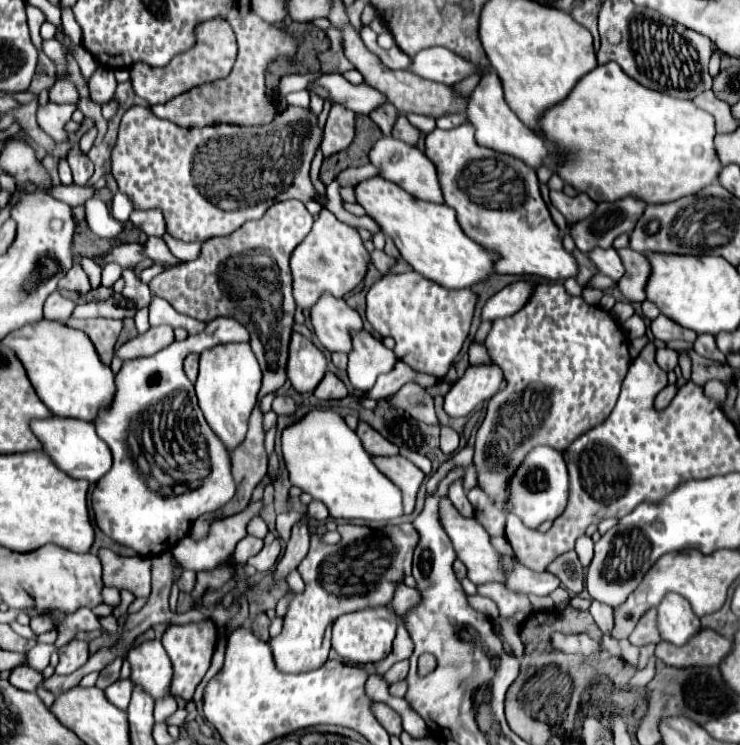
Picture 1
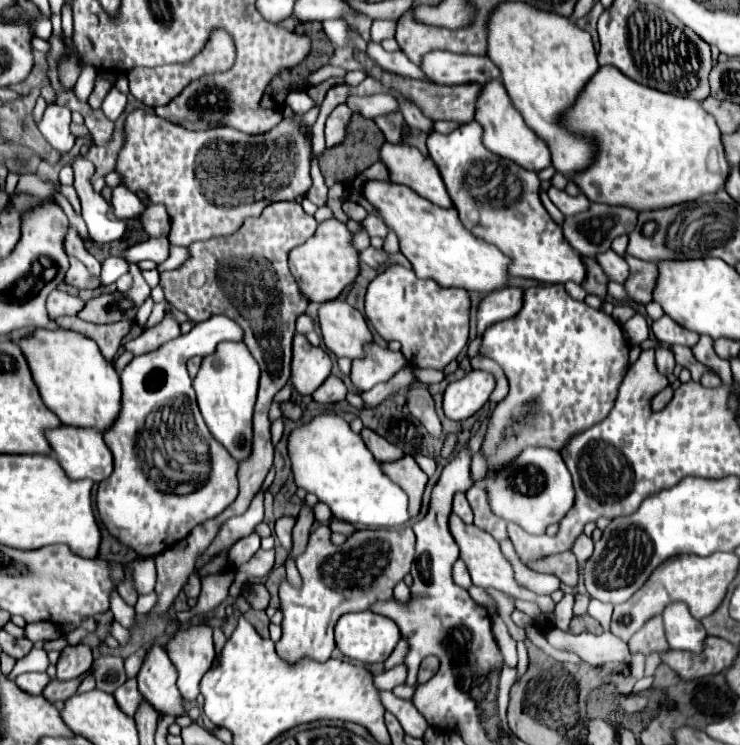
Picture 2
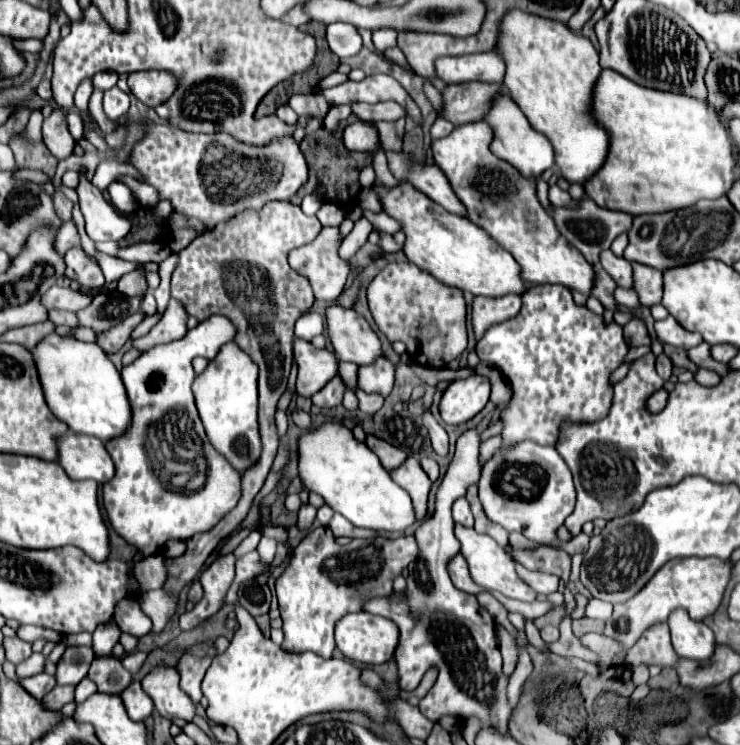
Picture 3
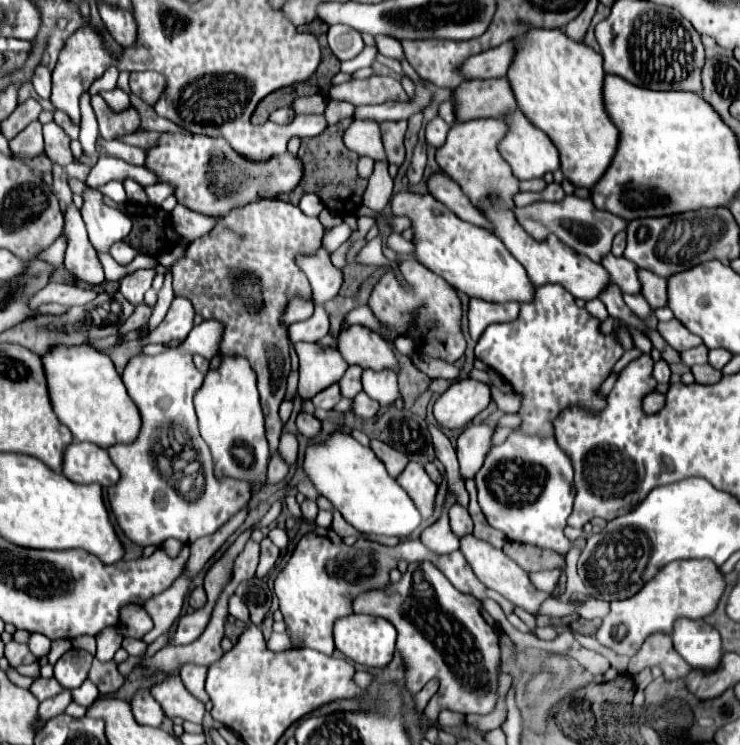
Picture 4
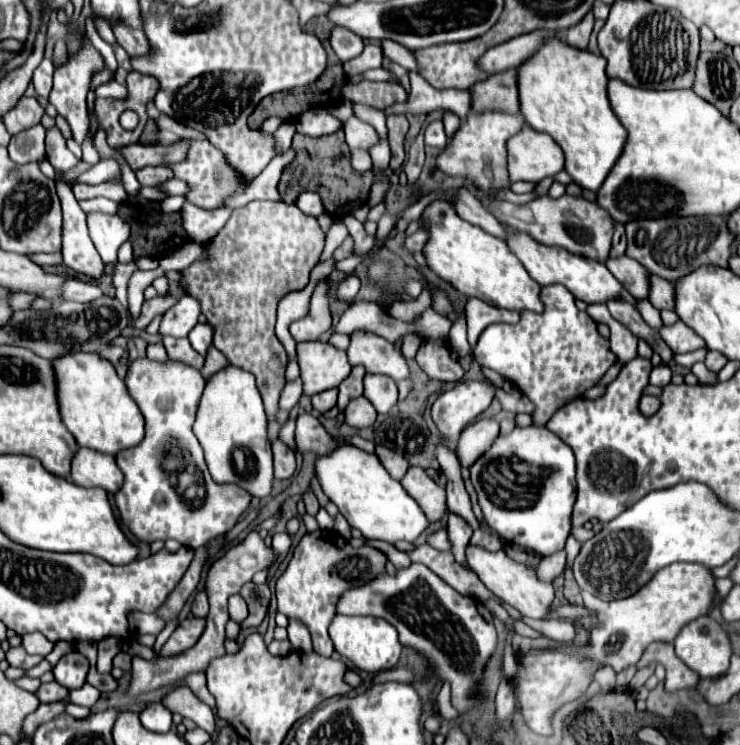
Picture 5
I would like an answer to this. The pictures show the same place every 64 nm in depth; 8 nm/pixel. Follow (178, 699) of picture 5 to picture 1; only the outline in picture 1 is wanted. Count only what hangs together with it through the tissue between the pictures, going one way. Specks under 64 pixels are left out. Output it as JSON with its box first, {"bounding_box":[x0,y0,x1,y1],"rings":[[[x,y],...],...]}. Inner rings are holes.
{"bounding_box":[126,640,172,698],"rings":[[[160,640],[136,644],[126,654],[132,674],[130,680],[140,684],[152,698],[162,698],[172,680],[172,664]]]}

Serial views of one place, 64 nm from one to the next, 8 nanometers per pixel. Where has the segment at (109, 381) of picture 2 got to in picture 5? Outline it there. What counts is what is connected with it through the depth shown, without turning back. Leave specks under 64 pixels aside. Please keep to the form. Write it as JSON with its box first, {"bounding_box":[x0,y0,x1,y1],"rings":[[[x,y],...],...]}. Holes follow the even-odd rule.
{"bounding_box":[52,352,144,454],"rings":[[[70,352],[52,360],[56,376],[56,396],[60,418],[72,432],[78,446],[116,454],[122,448],[140,444],[144,438],[144,418],[138,404],[130,398],[124,380],[116,374],[110,360],[90,352]]]}

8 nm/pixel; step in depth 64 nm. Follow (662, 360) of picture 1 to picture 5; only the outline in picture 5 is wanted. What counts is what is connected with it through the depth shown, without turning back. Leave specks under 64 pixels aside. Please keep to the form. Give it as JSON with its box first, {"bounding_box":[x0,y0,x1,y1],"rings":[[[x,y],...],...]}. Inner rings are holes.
{"bounding_box":[650,364,672,386],"rings":[[[660,364],[660,366],[652,368],[652,374],[650,374],[650,384],[654,384],[654,386],[666,386],[666,384],[670,382],[670,376],[672,376],[670,368],[668,368],[666,364]]]}

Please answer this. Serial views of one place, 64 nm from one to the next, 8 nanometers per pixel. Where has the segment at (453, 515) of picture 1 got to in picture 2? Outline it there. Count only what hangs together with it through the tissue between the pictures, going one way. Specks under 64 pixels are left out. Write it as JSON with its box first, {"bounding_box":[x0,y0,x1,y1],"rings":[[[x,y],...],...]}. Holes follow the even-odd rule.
{"bounding_box":[448,512,552,610],"rings":[[[452,512],[450,518],[448,518],[448,528],[450,528],[450,534],[452,534],[452,538],[456,540],[456,544],[458,544],[458,548],[460,548],[460,558],[462,558],[462,562],[466,564],[474,586],[480,586],[480,588],[498,588],[498,590],[502,590],[502,592],[506,592],[506,594],[518,598],[518,600],[530,600],[530,602],[544,604],[544,606],[540,606],[540,608],[544,608],[544,610],[550,610],[550,608],[552,608],[552,604],[542,602],[540,596],[536,596],[534,592],[530,592],[530,590],[526,590],[526,588],[522,588],[522,586],[518,586],[518,584],[514,582],[514,572],[512,572],[510,562],[502,556],[498,542],[496,542],[486,530],[474,526],[474,524],[464,524],[454,512]]]}

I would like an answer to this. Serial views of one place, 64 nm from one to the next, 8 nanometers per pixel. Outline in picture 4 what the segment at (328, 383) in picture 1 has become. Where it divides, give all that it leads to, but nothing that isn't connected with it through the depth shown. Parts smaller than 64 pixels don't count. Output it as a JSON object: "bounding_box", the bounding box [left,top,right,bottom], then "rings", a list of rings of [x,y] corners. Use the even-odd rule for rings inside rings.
{"bounding_box":[312,384,342,410],"rings":[[[332,384],[332,386],[324,388],[322,392],[318,392],[318,394],[312,398],[312,404],[314,404],[316,408],[322,408],[322,410],[332,410],[332,408],[338,404],[340,398],[342,398],[340,386],[338,386],[338,384]]]}

